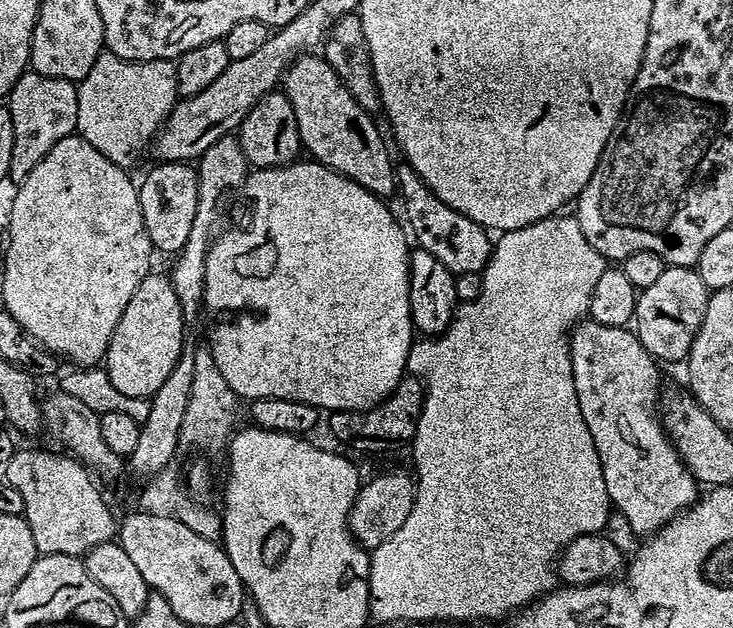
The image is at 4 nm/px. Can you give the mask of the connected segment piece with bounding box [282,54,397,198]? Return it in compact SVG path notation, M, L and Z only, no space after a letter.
M301 54L284 70L282 90L290 98L290 106L294 106L294 118L298 118L298 134L303 151L318 164L333 168L338 174L358 182L366 190L370 190L381 198L397 191L394 175L394 160L388 157L388 148L384 145L384 136L375 124L373 113L367 112L358 102L354 102L354 94L342 86L342 78L329 66L328 61L320 54Z

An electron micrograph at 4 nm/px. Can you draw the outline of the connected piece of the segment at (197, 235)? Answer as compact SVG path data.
M235 135L224 136L210 150L203 152L198 157L196 168L198 182L198 206L194 216L193 226L190 229L190 236L180 252L175 253L170 271L170 279L174 286L174 294L178 294L178 302L182 306L182 314L185 321L192 322L192 319L202 312L204 302L204 283L206 282L206 254L212 241L216 239L221 231L220 207L228 200L231 192L239 193L248 179L250 165L242 154L239 139Z

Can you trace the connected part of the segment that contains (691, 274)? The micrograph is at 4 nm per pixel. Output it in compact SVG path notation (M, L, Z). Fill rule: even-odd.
M665 266L661 276L646 286L636 297L634 331L636 337L657 361L680 360L687 357L690 346L702 326L710 290L696 273L695 267Z

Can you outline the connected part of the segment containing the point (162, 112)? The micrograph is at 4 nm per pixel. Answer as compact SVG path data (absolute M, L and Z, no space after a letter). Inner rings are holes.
M110 51L101 52L100 56L94 62L94 66L90 66L90 74L86 74L86 78L82 78L78 82L78 122L76 123L76 132L86 142L90 142L90 146L94 146L94 150L98 150L102 154L106 154L106 158L110 158L110 162L121 166L129 166L136 160L136 155L143 150L144 147L149 147L150 141L159 132L164 120L172 112L172 107L176 105L177 99L180 96L178 90L178 70L176 69L176 61L174 60L127 60L126 58L118 58L118 54Z

